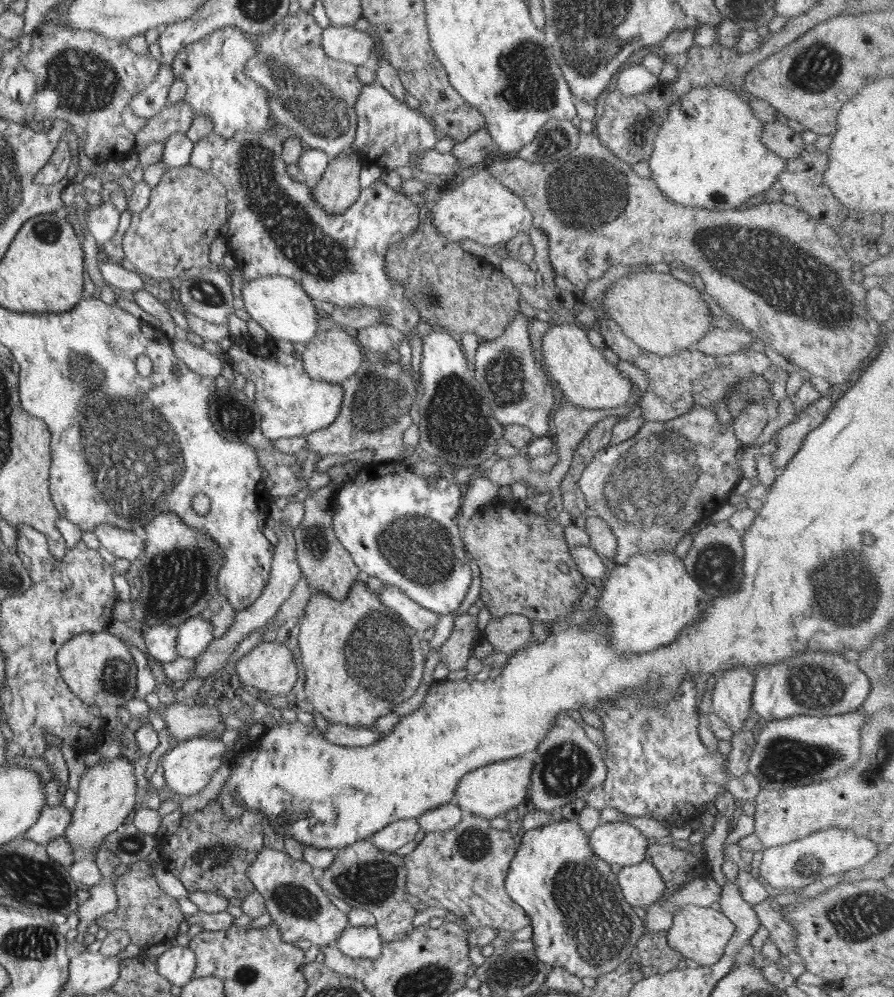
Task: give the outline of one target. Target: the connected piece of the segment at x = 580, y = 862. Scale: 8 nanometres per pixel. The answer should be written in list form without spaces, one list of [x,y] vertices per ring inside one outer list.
[[[556,816],[555,822],[548,823],[542,827],[534,828],[530,831],[526,831],[521,839],[521,845],[517,848],[514,858],[509,866],[508,874],[506,875],[505,890],[508,896],[512,897],[512,900],[520,905],[522,909],[528,913],[531,918],[531,926],[533,927],[532,940],[536,947],[534,947],[535,955],[550,968],[564,969],[565,972],[577,977],[586,978],[593,977],[594,979],[603,976],[603,974],[610,973],[611,970],[618,968],[620,964],[624,964],[632,950],[636,948],[636,942],[640,940],[642,934],[645,934],[645,923],[636,915],[632,909],[631,904],[624,898],[622,891],[618,887],[617,874],[612,873],[610,865],[596,856],[592,847],[589,845],[589,835],[580,827],[580,824],[576,820],[567,821],[566,819]]]

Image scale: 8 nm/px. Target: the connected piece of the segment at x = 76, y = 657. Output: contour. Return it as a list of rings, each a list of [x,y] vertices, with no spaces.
[[[108,631],[84,632],[75,636],[58,652],[59,670],[64,682],[86,703],[103,710],[115,709],[130,702],[136,692],[137,667],[128,646]]]

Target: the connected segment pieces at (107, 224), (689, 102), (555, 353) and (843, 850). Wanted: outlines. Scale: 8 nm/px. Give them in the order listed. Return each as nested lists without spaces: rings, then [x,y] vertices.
[[[110,201],[102,202],[102,205],[94,208],[88,203],[86,205],[89,233],[95,238],[98,246],[104,246],[116,234],[121,212]]]
[[[708,85],[706,87],[694,87],[690,88],[689,91],[682,95],[678,101],[675,101],[668,112],[668,117],[664,120],[664,124],[658,130],[658,133],[655,135],[654,147],[652,150],[652,155],[648,159],[648,166],[652,175],[650,179],[656,185],[656,188],[660,190],[666,198],[670,198],[672,202],[676,202],[677,205],[686,206],[686,207],[696,207],[702,210],[706,209],[715,209],[715,210],[726,210],[726,209],[737,209],[742,204],[746,203],[748,199],[756,196],[757,194],[763,194],[764,191],[767,191],[772,187],[772,185],[778,185],[778,174],[780,174],[787,167],[786,160],[780,158],[768,150],[766,146],[762,143],[762,129],[764,129],[764,124],[760,122],[754,112],[752,107],[748,105],[749,102],[740,98],[736,95],[734,91],[726,89],[725,86],[720,85]]]
[[[579,323],[554,324],[541,340],[542,362],[558,398],[561,396],[586,409],[619,408],[633,399],[635,385],[604,358],[602,350],[590,343],[587,331]]]
[[[838,826],[821,828],[800,840],[765,848],[756,874],[769,886],[779,890],[802,890],[804,886],[809,886],[826,875],[834,876],[861,867],[872,860],[877,852],[878,847],[873,840],[856,836],[852,831],[842,830]]]

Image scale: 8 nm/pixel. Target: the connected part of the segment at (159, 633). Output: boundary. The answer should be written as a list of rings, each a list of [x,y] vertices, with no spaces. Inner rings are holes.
[[[164,624],[145,627],[144,637],[147,654],[160,663],[170,663],[179,658],[176,649],[176,637],[178,637],[176,627]]]

